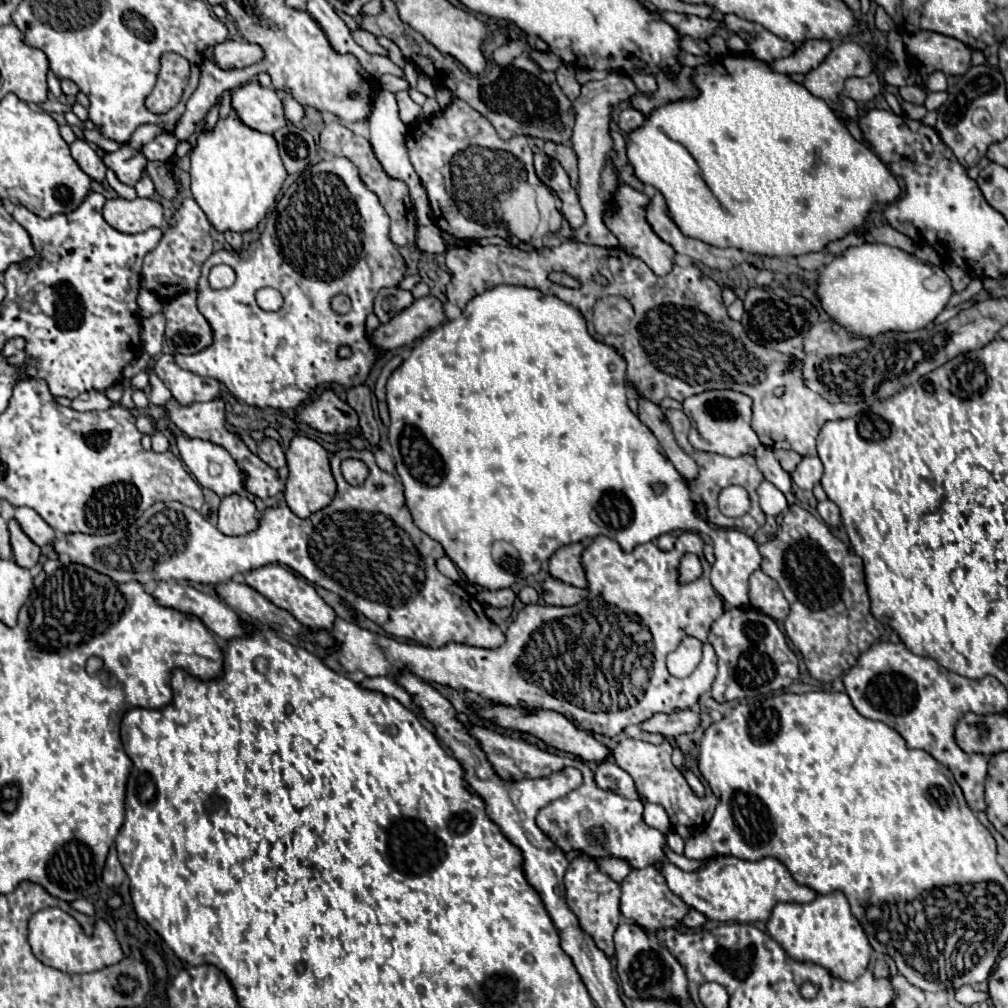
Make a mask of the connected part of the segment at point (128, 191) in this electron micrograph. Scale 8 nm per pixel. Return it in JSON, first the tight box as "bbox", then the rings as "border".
{"bbox":[106,172,138,200],"border":[[[106,172],[106,180],[108,180],[108,184],[118,192],[118,196],[122,196],[122,198],[126,198],[126,200],[134,200],[138,194],[136,194],[136,190],[132,188],[132,186],[128,186],[128,184],[122,184],[116,176],[114,176],[114,172]]]}

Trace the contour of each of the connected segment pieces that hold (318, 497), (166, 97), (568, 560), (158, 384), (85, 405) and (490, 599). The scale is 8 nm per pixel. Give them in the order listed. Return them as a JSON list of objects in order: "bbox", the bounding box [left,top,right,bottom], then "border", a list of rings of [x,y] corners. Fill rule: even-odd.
[{"bbox":[284,436,336,518],"border":[[[296,436],[286,450],[286,460],[290,470],[286,480],[286,490],[284,490],[286,502],[298,518],[310,518],[314,512],[326,508],[336,496],[336,480],[330,470],[328,454],[316,440],[306,436]]]},{"bbox":[146,54,188,114],"border":[[[162,54],[156,86],[146,98],[146,108],[156,114],[164,114],[174,108],[182,96],[182,90],[186,88],[188,74],[188,62],[182,56]]]},{"bbox":[548,544,586,588],"border":[[[568,544],[558,548],[548,560],[548,574],[564,584],[586,588],[586,576],[580,564],[580,554],[582,554],[580,544]]]},{"bbox":[150,372,172,406],"border":[[[150,372],[150,386],[152,386],[152,394],[150,394],[150,402],[154,406],[164,406],[172,396],[168,392],[168,388],[162,384],[162,380],[158,380],[158,376],[154,372]]]},{"bbox":[72,390,116,412],"border":[[[90,390],[80,394],[78,398],[72,400],[72,408],[78,412],[88,412],[88,410],[108,410],[116,406],[116,402],[112,402],[104,392],[98,390]]]},{"bbox":[476,588,516,608],"border":[[[500,588],[500,590],[484,590],[484,592],[476,594],[476,598],[480,602],[486,602],[488,606],[504,608],[504,606],[512,606],[514,604],[516,594],[510,588]]]}]

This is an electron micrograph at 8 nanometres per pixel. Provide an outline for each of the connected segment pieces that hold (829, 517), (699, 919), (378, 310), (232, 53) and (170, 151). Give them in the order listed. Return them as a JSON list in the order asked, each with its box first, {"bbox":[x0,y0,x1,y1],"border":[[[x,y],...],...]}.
[{"bbox":[816,500,842,530],"border":[[[832,500],[818,502],[818,508],[816,508],[816,510],[818,510],[820,518],[822,518],[830,528],[834,528],[834,530],[840,528],[840,524],[842,524],[842,516],[840,516],[838,506],[836,506]]]},{"bbox":[680,910,706,928],"border":[[[688,910],[680,922],[682,922],[686,928],[702,928],[702,926],[706,924],[706,916],[702,916],[702,914],[696,912],[696,910]]]},{"bbox":[374,288,412,322],"border":[[[382,288],[374,300],[374,314],[380,318],[380,322],[390,320],[394,314],[398,314],[402,308],[412,304],[412,294],[408,290],[400,288]]]},{"bbox":[214,40,262,70],"border":[[[226,40],[226,42],[214,46],[214,62],[222,70],[246,68],[246,66],[256,64],[260,58],[262,58],[262,50],[250,42]]]},{"bbox":[142,132,178,162],"border":[[[162,132],[150,144],[146,144],[142,148],[142,152],[144,152],[144,156],[148,160],[160,160],[160,162],[164,162],[164,160],[170,160],[174,156],[176,146],[178,146],[178,138],[174,134]]]}]

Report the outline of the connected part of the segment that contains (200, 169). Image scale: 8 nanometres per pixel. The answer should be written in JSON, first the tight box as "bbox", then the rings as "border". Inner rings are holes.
{"bbox":[190,114,286,234],"border":[[[236,114],[226,120],[218,120],[214,132],[202,132],[190,158],[192,196],[204,210],[208,222],[222,234],[228,230],[244,234],[256,228],[276,202],[276,196],[286,180],[286,170],[278,156],[276,140],[270,134],[246,128]]]}

